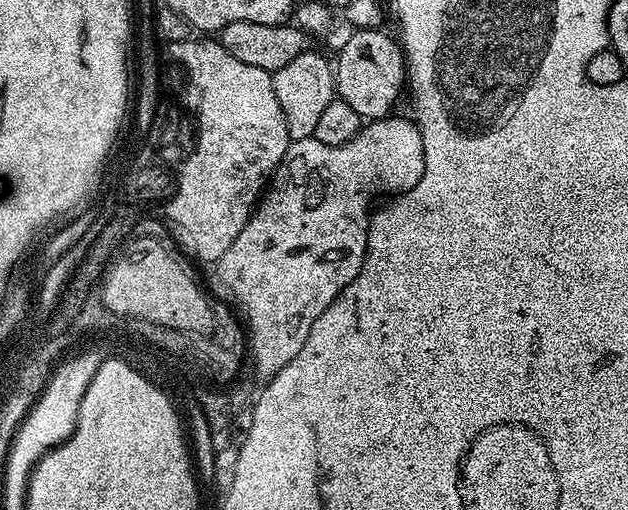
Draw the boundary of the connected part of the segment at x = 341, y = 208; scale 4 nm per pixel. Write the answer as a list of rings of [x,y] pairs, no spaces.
[[[388,116],[368,121],[359,131],[359,135],[340,146],[321,144],[321,140],[317,140],[315,137],[292,142],[287,147],[281,164],[271,175],[265,193],[260,197],[255,209],[252,210],[251,219],[245,224],[245,228],[241,228],[241,232],[237,232],[237,240],[233,240],[233,244],[229,244],[225,256],[219,258],[217,269],[219,269],[220,280],[235,293],[236,300],[243,305],[243,310],[247,313],[245,326],[249,331],[249,354],[250,357],[255,357],[255,370],[259,374],[264,374],[264,379],[269,380],[274,374],[281,372],[281,368],[285,368],[285,364],[289,364],[289,360],[293,360],[293,356],[297,356],[297,352],[301,352],[301,348],[309,336],[309,328],[313,328],[313,324],[317,324],[317,316],[321,316],[321,312],[325,312],[325,308],[329,308],[329,304],[333,304],[333,300],[337,300],[337,296],[342,290],[361,272],[363,261],[367,255],[367,223],[373,210],[371,197],[381,193],[382,190],[395,190],[391,192],[411,190],[421,180],[421,176],[425,172],[423,133],[419,131],[418,125],[410,117],[408,117],[409,119],[395,117]]]

